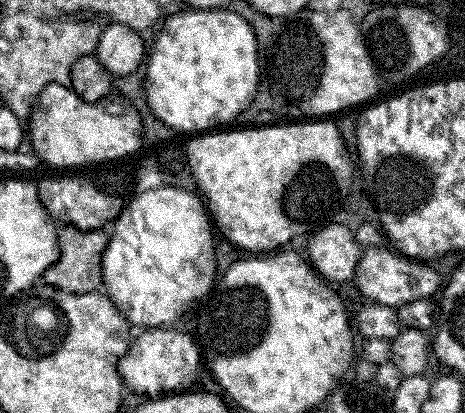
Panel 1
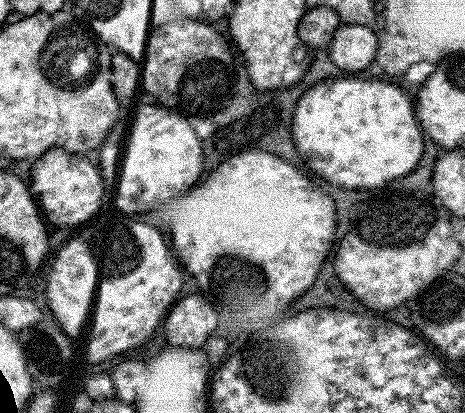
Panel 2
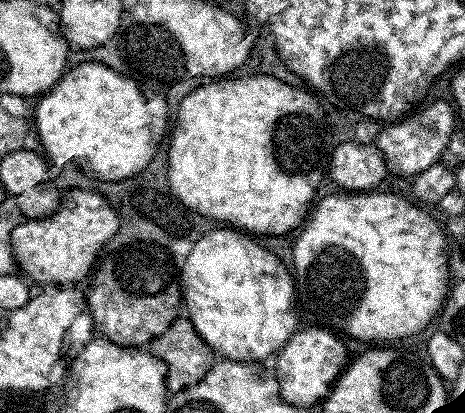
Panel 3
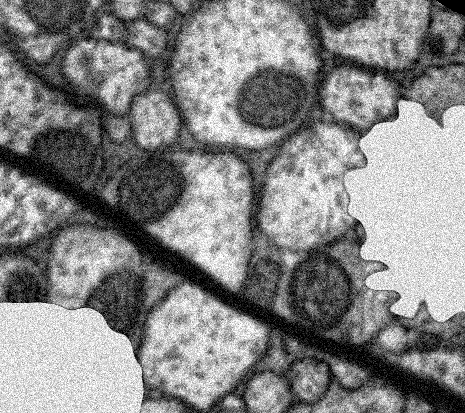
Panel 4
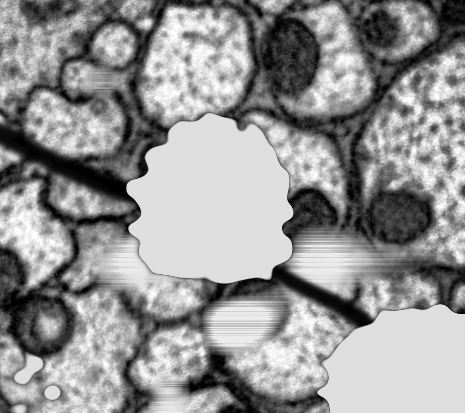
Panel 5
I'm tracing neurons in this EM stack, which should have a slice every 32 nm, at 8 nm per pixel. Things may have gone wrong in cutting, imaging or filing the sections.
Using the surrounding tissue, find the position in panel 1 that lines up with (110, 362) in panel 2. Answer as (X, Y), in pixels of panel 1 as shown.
(355, 335)

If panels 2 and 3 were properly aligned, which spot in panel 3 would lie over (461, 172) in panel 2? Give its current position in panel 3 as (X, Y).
(81, 23)

